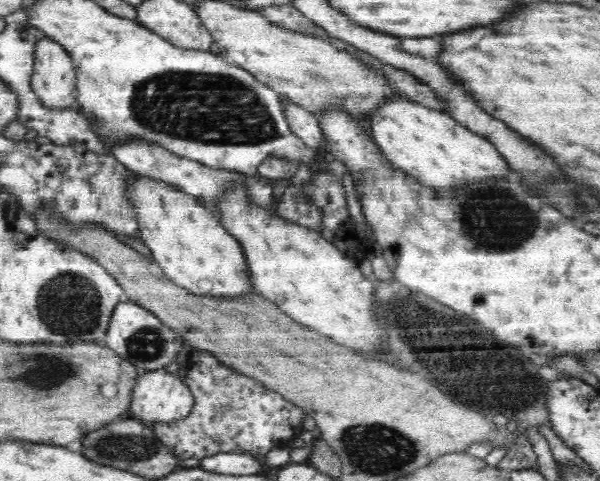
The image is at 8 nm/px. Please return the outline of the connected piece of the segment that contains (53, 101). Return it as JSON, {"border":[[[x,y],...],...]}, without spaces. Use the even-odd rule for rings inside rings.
{"border":[[[45,36],[35,44],[31,85],[43,107],[51,108],[51,111],[63,111],[63,109],[77,106],[78,87],[71,56],[63,49],[63,46],[50,37]]]}

